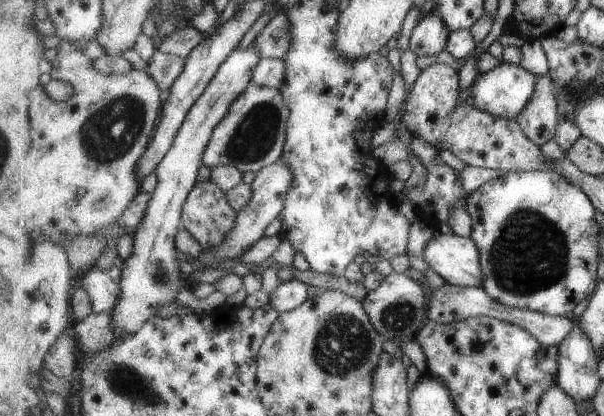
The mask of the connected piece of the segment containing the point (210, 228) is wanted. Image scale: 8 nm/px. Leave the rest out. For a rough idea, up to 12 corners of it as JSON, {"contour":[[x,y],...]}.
{"contour":[[208,179],[183,208],[182,227],[203,250],[220,246],[238,211]]}

